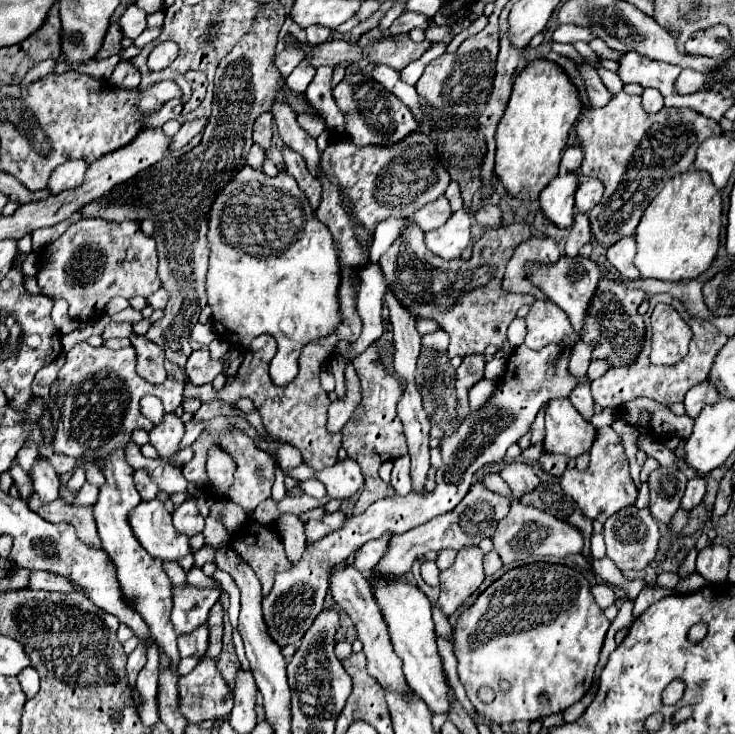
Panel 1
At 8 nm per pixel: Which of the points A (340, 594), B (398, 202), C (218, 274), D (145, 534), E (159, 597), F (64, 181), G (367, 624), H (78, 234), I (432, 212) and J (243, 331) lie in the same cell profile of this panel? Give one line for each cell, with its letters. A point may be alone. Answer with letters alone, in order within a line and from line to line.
A G
B
C J
D
E
F
H
I

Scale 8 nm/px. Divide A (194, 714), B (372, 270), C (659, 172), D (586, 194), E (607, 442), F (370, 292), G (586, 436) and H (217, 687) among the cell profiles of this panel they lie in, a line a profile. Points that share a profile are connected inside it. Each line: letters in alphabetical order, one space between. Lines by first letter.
A H
B F
C
D
E
G

